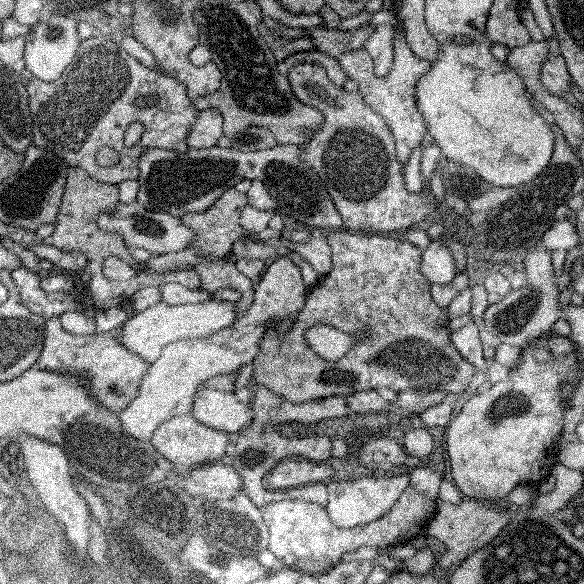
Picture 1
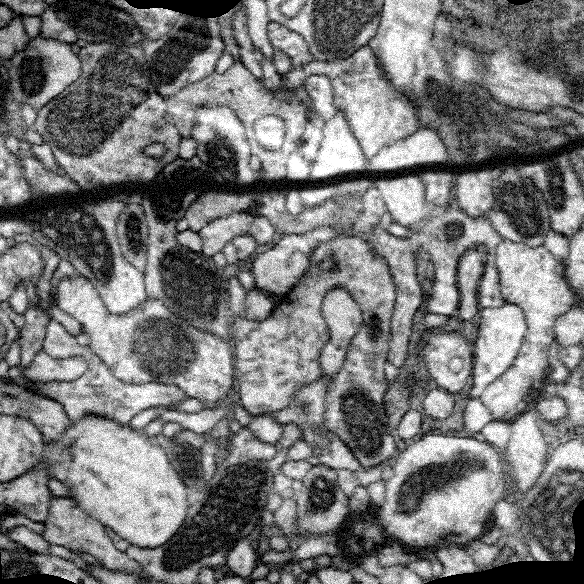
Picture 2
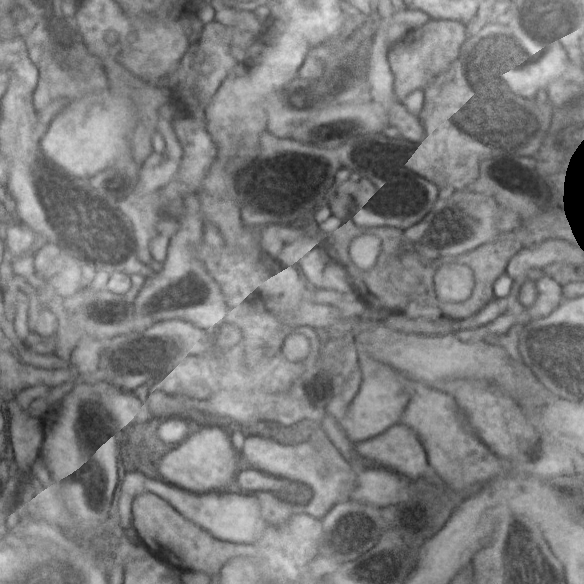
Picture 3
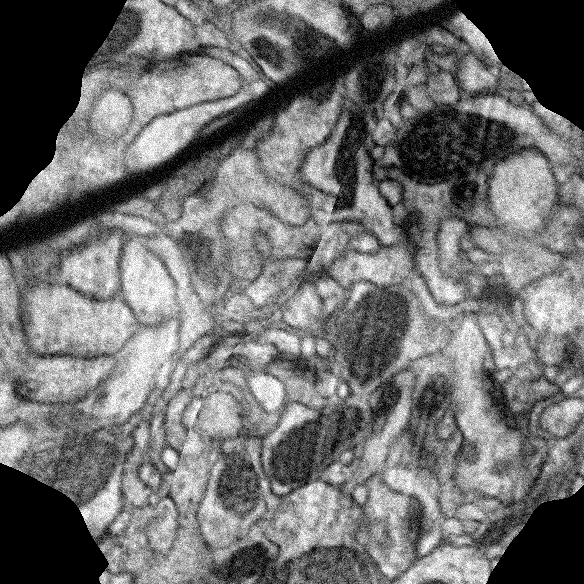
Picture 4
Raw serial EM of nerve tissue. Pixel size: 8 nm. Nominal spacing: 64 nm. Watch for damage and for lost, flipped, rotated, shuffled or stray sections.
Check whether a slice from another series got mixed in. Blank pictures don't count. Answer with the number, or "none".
none

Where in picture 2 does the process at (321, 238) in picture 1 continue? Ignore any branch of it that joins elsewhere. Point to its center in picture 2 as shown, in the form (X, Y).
(258, 308)

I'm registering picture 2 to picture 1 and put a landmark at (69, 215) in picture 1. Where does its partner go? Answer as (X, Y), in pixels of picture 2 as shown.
(214, 84)

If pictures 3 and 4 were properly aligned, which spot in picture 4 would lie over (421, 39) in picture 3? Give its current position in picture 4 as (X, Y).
(406, 535)

